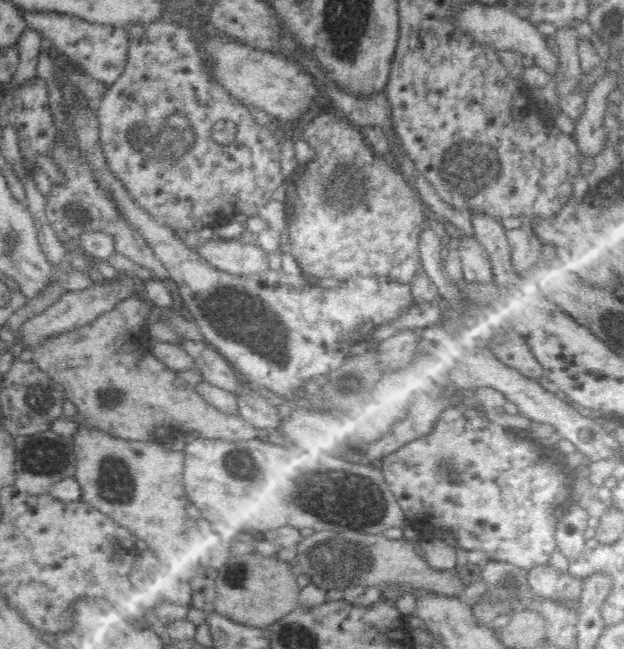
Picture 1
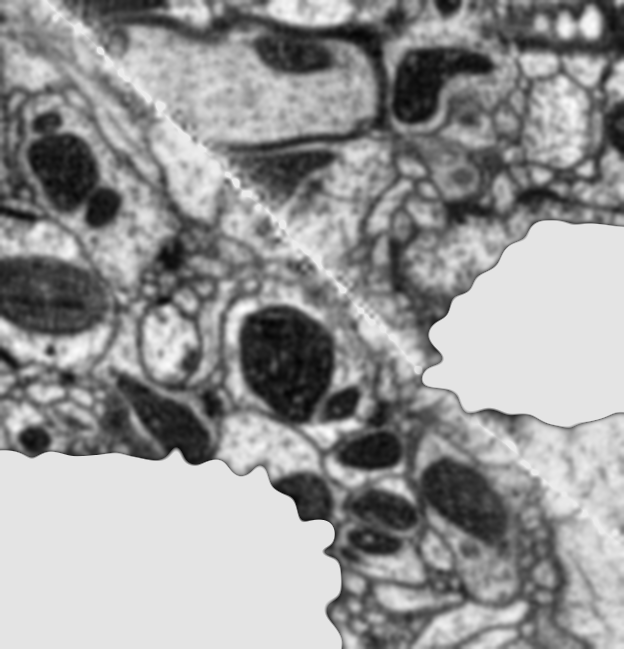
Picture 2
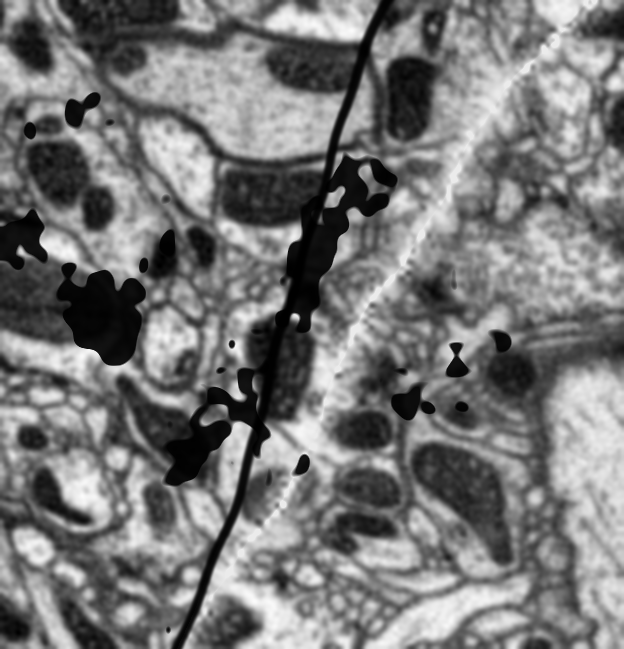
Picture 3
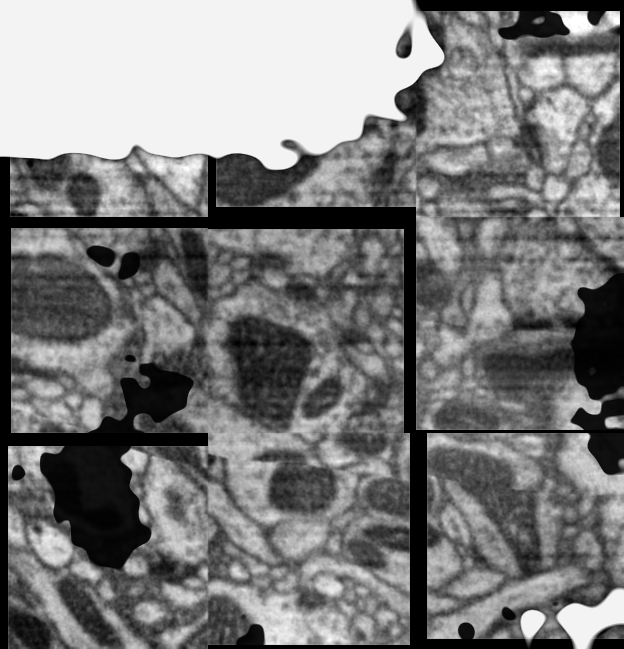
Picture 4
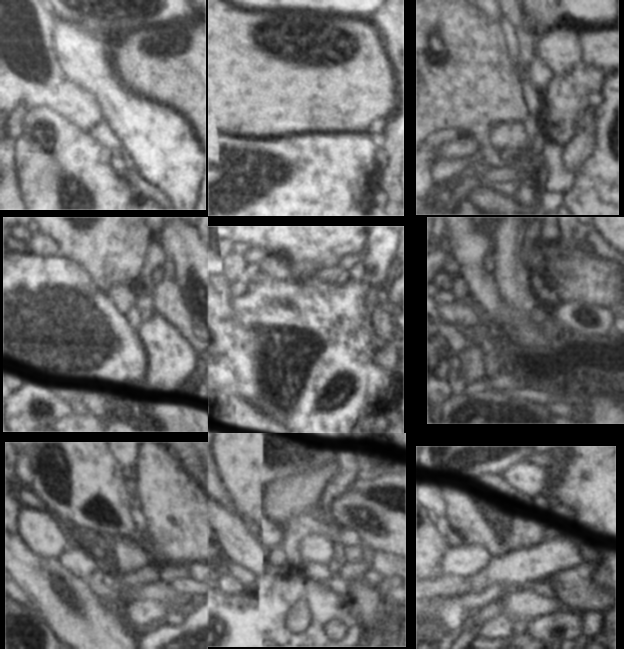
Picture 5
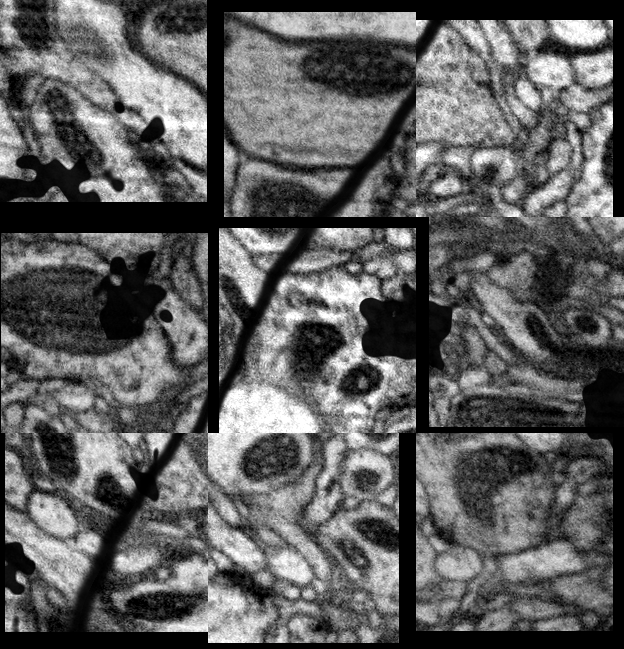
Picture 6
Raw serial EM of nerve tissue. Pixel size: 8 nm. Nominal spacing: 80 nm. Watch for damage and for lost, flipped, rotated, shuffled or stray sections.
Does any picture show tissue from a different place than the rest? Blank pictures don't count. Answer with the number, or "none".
1

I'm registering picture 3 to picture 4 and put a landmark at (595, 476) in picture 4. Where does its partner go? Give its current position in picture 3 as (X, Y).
(599, 479)

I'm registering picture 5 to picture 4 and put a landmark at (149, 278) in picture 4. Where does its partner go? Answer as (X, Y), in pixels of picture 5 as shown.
(149, 305)

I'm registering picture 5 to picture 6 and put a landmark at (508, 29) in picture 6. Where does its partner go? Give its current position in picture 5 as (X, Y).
(527, 7)

